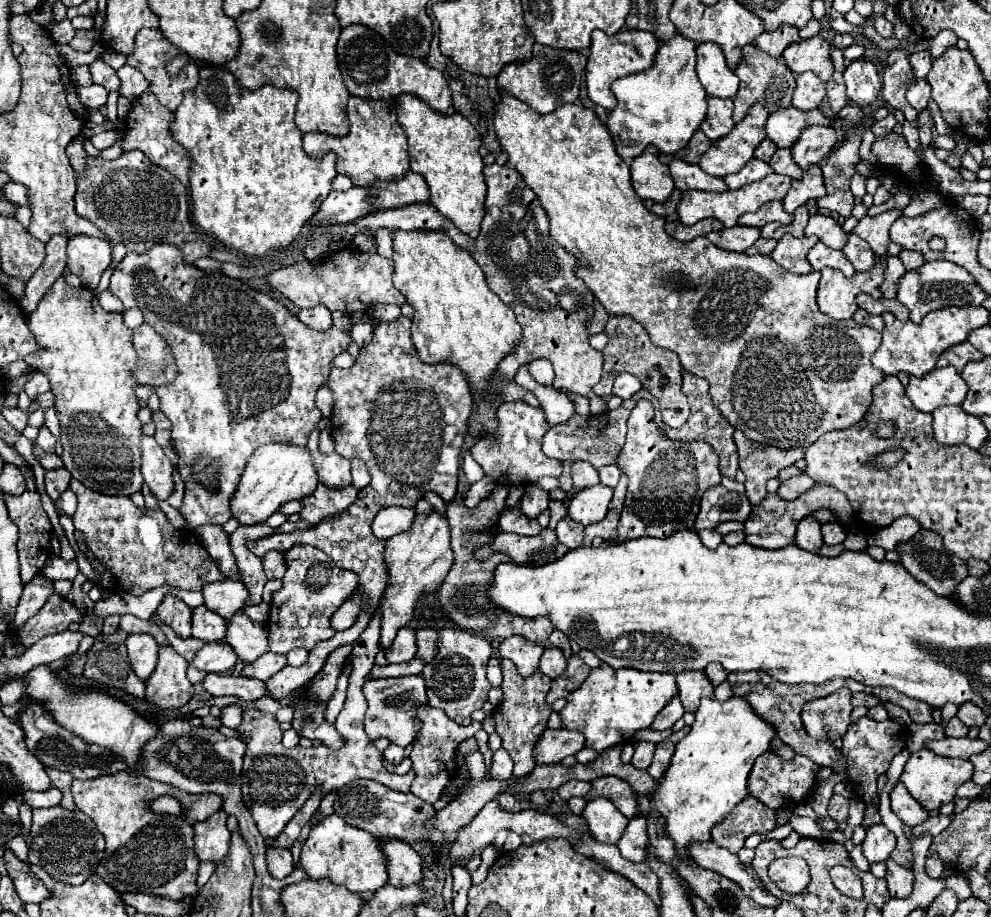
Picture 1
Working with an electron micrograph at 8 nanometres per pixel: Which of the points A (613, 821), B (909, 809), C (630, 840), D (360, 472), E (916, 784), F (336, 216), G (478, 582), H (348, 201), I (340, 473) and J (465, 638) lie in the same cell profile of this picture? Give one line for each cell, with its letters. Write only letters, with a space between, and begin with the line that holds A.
A
B
C
D
E
F H
G
I
J

